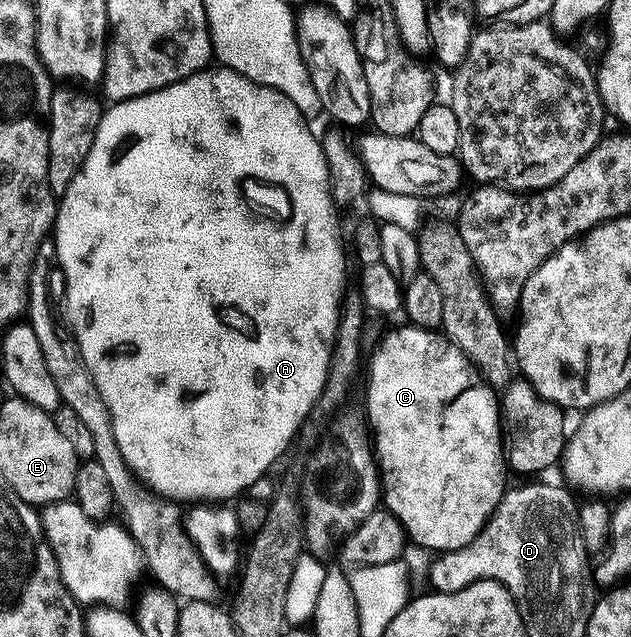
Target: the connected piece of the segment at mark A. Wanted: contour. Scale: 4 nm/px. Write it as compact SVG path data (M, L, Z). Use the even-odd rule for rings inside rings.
M206 66L199 72L193 72L184 80L176 80L165 88L148 92L146 96L133 96L129 100L118 100L112 106L104 109L101 121L95 134L95 142L91 142L91 150L85 159L85 165L75 174L69 189L59 198L57 218L55 221L55 237L57 236L57 260L61 263L61 272L65 275L65 316L73 327L72 339L77 341L83 362L103 398L109 411L111 426L115 434L115 442L119 442L119 450L125 459L125 466L133 473L138 481L146 484L150 493L164 498L169 502L229 502L232 496L248 493L256 479L264 477L268 468L290 451L297 437L297 432L304 423L305 417L318 407L317 399L321 400L326 380L329 374L329 363L332 360L334 338L337 334L337 324L341 318L342 299L347 292L345 286L345 252L341 249L341 240L333 236L337 232L338 209L333 203L333 189L329 183L329 167L321 149L320 139L309 129L301 108L288 96L281 92L280 87L260 84L233 68L224 66Z

